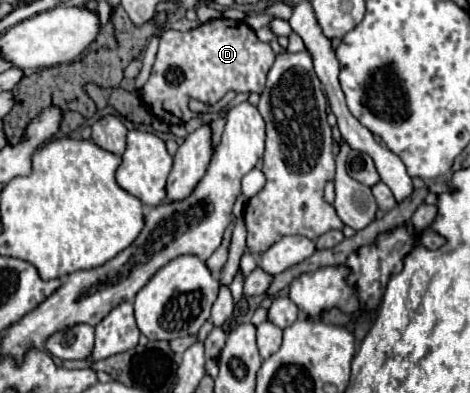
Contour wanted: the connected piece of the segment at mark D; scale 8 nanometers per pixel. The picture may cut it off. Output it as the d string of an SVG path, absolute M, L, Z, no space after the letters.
M217 18L187 32L169 30L159 38L157 60L147 84L143 86L141 100L153 106L153 112L169 124L187 122L201 116L189 110L187 104L191 98L213 106L229 90L261 94L273 60L275 52L271 46L261 42L255 32L239 20Z

